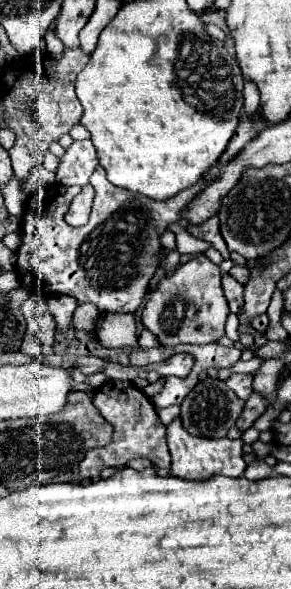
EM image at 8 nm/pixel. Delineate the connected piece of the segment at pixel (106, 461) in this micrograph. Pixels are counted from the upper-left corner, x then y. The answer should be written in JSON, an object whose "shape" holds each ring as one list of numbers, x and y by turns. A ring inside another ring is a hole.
{"shape":[[111,380,103,384,93,394,93,404,99,408,103,418,113,424,113,440,105,448,95,448,87,452,87,456,79,464,79,472,83,478,97,478,103,468,125,466,133,458,147,458,161,468,169,468,171,456,165,444,165,426,161,424,151,400,133,382]]}

